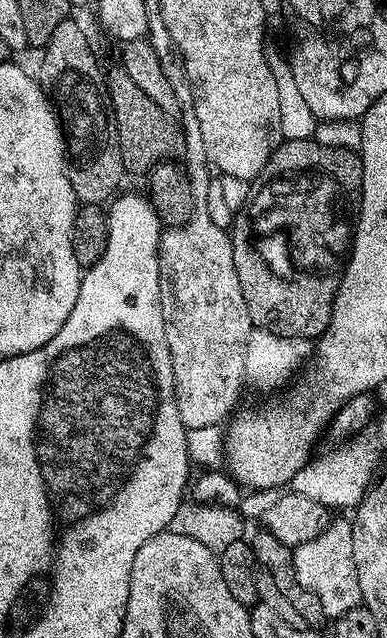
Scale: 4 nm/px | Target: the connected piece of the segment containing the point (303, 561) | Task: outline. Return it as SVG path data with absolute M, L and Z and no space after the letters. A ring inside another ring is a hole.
M331 521L330 527L320 532L320 536L293 547L293 552L296 580L300 580L300 584L308 588L316 600L320 600L320 608L324 608L327 619L337 620L352 612L352 608L362 605L356 560L352 556L352 528L349 521Z

